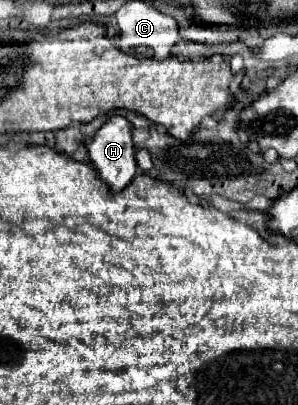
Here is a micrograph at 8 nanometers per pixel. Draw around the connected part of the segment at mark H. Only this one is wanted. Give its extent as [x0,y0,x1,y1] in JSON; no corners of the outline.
[88,116,138,194]

